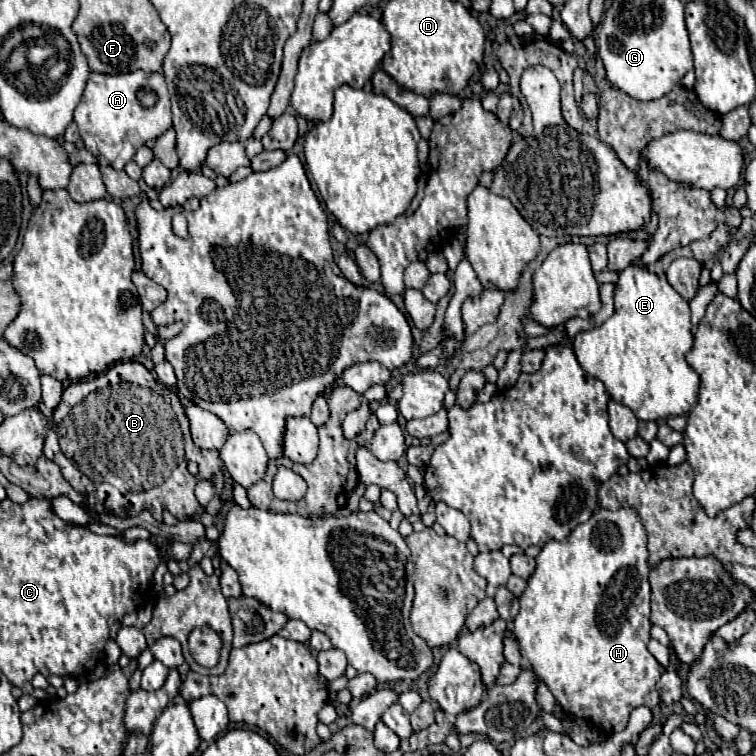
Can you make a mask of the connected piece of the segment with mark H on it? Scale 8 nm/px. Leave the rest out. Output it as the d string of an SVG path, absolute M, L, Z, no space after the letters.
M600 508L600 510L596 510L592 514L592 518L588 522L576 526L564 542L552 540L552 542L546 542L544 544L544 548L536 556L536 570L528 578L528 586L526 586L524 594L520 596L520 612L514 618L514 622L512 622L512 632L516 634L516 640L520 642L522 656L528 658L532 670L550 688L550 692L556 696L558 704L562 708L566 708L570 714L582 716L590 724L596 724L596 728L602 734L606 734L606 736L624 730L626 724L628 724L630 712L634 708L638 708L638 706L654 708L660 702L660 696L658 696L658 690L656 690L656 682L662 676L664 668L648 652L650 626L652 626L650 624L650 584L648 584L650 560L648 560L648 556L650 554L648 554L648 548L646 548L646 530L644 530L644 524L642 524L638 512L634 508L620 508L620 510L604 510L604 508Z

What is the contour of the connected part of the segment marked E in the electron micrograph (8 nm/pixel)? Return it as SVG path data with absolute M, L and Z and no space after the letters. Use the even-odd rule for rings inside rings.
M632 264L618 274L618 282L614 286L614 314L602 326L576 334L572 348L580 366L590 376L604 382L612 400L628 406L638 420L664 420L668 416L688 414L696 404L700 378L684 360L694 342L690 328L688 302L672 290L666 278L660 278L644 266Z

